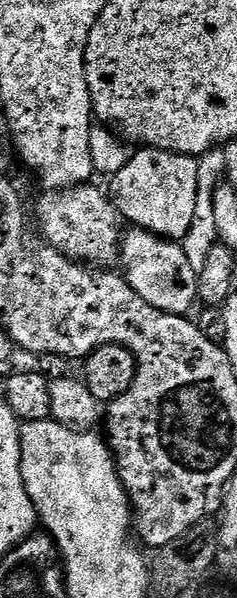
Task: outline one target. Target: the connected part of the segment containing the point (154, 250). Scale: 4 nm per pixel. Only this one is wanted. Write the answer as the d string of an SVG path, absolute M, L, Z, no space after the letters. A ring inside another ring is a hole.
M130 229L120 248L120 267L124 278L140 297L166 314L189 316L198 300L198 274L192 269L181 244L163 239L150 231Z

